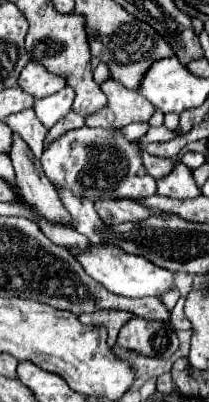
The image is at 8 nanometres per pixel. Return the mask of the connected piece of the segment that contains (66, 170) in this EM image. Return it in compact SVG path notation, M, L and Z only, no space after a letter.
M81 127L67 131L53 141L41 155L41 167L47 179L59 187L69 189L83 199L145 199L157 193L155 179L147 175L139 159L139 147L119 131Z

